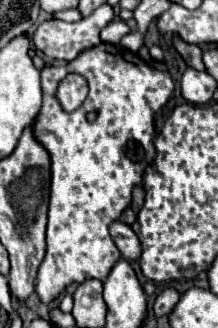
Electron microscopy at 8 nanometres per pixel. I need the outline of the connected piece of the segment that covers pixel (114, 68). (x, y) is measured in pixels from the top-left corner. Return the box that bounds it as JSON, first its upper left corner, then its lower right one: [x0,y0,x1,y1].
[33,42,173,302]

